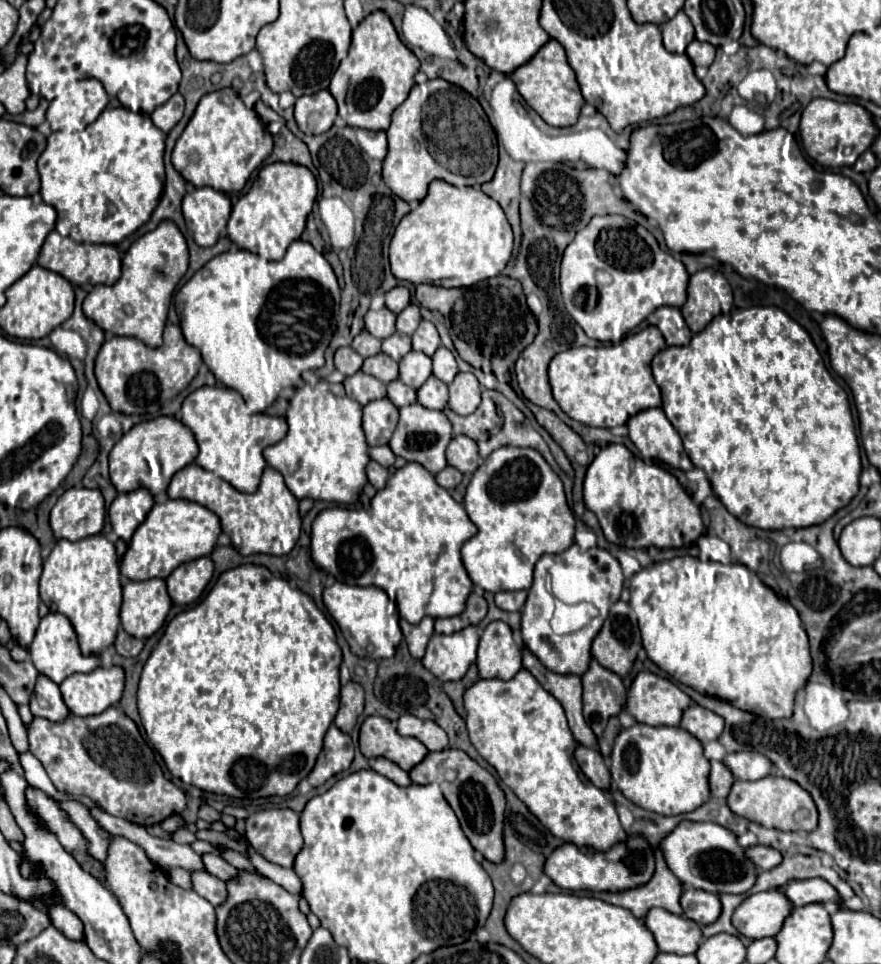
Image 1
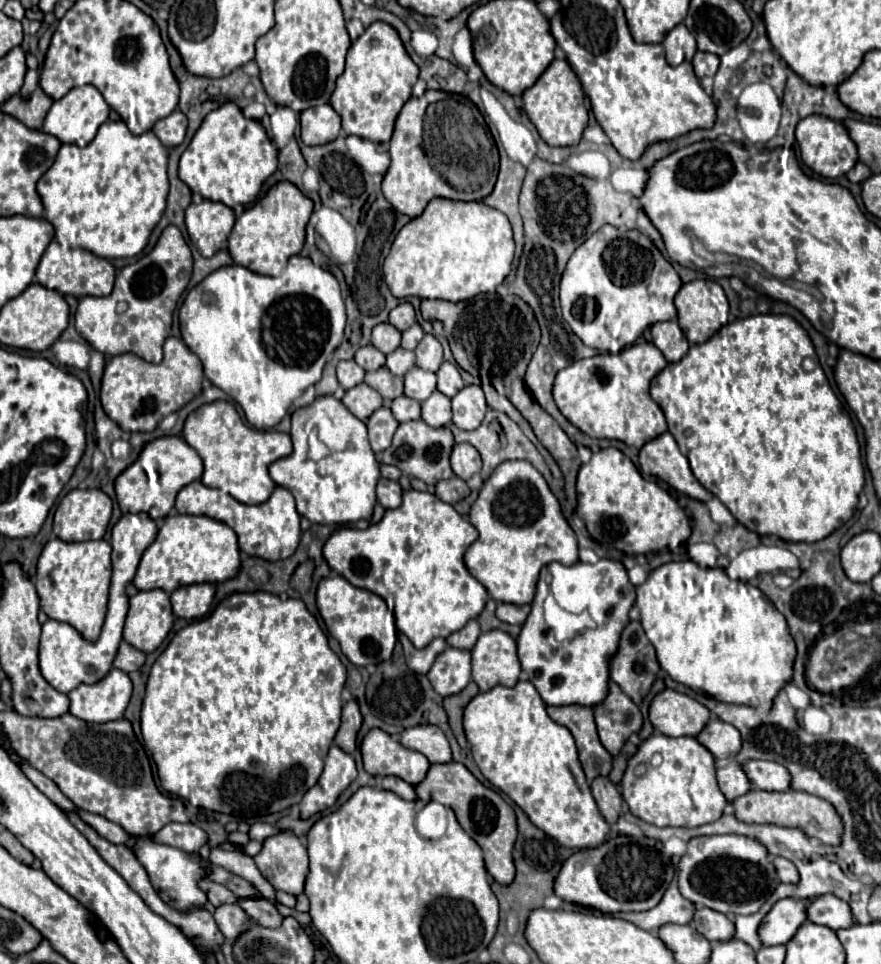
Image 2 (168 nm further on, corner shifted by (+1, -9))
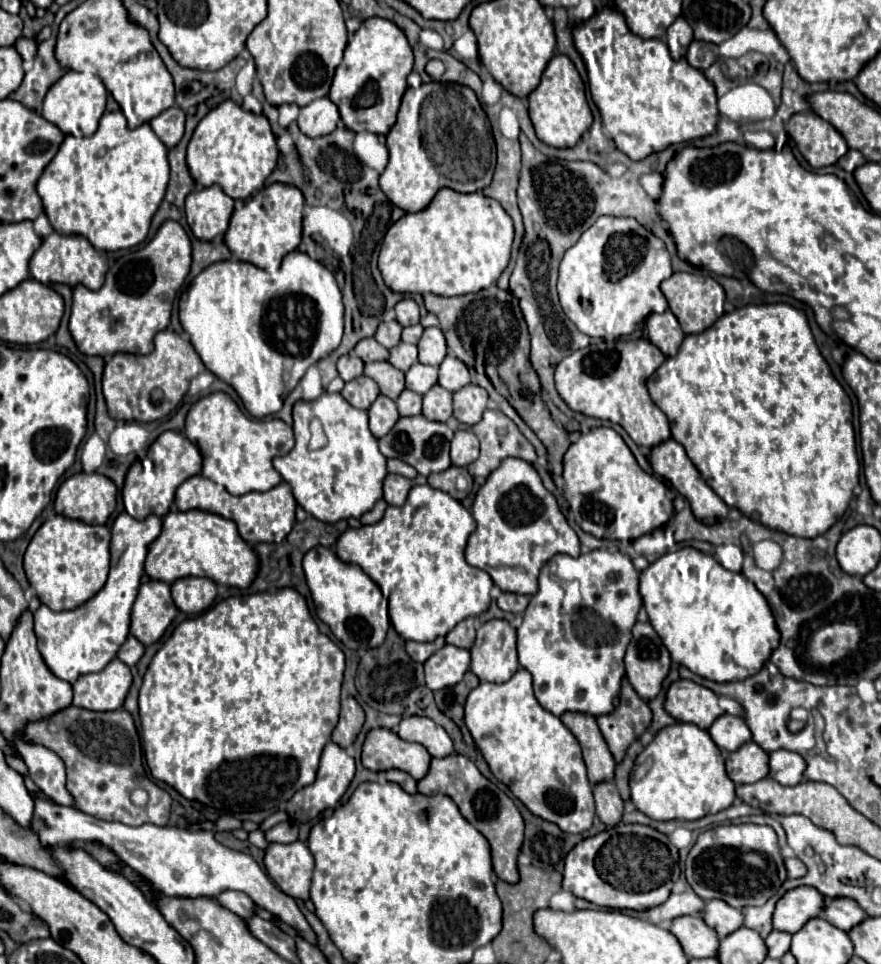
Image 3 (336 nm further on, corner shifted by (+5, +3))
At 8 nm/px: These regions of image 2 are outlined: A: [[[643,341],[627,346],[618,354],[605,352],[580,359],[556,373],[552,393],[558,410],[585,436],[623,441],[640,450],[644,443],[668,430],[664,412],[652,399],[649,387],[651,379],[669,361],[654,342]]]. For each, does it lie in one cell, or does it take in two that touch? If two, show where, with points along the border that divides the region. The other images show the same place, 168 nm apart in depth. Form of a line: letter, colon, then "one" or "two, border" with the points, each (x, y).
A: one

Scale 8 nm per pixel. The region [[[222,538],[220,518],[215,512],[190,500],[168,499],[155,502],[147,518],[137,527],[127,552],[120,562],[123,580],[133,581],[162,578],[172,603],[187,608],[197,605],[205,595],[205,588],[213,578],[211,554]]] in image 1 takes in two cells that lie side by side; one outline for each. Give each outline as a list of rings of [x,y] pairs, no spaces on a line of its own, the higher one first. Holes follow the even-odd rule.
[[[168,499],[155,502],[147,518],[137,527],[127,552],[120,562],[123,580],[133,581],[162,578],[166,580],[181,564],[202,557],[211,557],[222,538],[220,518],[215,512],[190,500]]]
[[[210,557],[181,564],[166,579],[172,603],[187,608],[197,605],[205,595],[205,588],[213,578],[214,563]]]

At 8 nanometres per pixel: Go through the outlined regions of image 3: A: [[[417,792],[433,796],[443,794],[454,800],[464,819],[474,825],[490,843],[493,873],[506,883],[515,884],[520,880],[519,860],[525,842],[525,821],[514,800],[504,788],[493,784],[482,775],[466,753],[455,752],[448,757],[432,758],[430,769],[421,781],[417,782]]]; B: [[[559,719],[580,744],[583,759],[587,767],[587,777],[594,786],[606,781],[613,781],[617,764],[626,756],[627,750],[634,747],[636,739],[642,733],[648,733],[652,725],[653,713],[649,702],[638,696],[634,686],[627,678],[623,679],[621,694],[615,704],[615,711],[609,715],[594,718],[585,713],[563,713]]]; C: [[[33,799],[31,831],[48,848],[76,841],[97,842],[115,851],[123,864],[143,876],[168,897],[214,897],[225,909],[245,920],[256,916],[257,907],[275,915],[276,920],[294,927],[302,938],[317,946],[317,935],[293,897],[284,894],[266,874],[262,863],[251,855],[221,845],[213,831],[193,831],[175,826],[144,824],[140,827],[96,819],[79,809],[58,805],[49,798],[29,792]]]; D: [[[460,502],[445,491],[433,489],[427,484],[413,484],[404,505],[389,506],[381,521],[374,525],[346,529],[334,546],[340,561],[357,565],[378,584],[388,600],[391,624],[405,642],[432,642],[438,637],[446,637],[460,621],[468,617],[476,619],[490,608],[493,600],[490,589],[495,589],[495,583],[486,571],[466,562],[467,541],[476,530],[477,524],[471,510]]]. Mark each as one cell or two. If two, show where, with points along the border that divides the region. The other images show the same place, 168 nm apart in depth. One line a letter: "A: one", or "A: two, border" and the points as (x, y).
A: one
B: two, border (597, 718), (596, 722), (601, 735), (617, 763)
C: two, border (214, 897), (224, 890), (241, 891), (257, 906)
D: one

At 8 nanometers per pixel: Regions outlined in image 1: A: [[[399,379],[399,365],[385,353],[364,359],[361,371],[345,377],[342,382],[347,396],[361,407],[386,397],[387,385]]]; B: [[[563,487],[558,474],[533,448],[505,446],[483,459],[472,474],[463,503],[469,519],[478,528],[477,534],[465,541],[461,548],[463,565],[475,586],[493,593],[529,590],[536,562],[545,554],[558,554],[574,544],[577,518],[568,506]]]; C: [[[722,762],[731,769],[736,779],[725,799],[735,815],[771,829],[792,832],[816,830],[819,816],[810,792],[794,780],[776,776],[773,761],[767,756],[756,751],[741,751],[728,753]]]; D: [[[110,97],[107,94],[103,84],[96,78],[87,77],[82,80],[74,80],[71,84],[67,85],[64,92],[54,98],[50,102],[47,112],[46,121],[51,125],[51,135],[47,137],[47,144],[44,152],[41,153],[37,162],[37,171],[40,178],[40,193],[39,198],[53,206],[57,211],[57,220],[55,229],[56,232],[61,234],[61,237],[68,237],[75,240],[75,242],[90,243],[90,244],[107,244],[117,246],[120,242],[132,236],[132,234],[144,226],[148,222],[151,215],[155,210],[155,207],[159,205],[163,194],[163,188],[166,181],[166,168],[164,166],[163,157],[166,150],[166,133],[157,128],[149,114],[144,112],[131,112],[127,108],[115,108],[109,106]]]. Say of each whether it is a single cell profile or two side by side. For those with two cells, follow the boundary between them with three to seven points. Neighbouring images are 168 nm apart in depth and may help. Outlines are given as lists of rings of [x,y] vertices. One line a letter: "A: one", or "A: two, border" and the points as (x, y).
A: two, border (361, 371), (373, 375), (386, 385)
B: one
C: two, border (773, 773), (769, 773), (760, 779), (736, 779)
D: two, border (109, 106), (83, 129), (76, 131), (52, 131)

